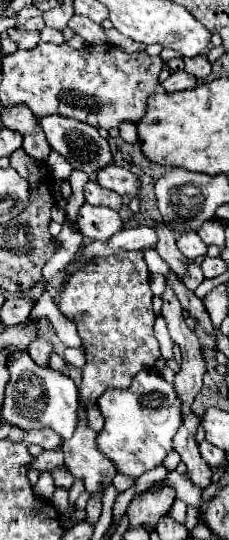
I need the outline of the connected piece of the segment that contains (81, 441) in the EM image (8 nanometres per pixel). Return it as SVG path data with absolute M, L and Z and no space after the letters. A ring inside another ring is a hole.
M79 404L79 424L75 434L63 442L65 466L75 476L85 480L85 488L93 494L105 488L115 476L115 464L97 448L97 432L89 428L85 404Z

